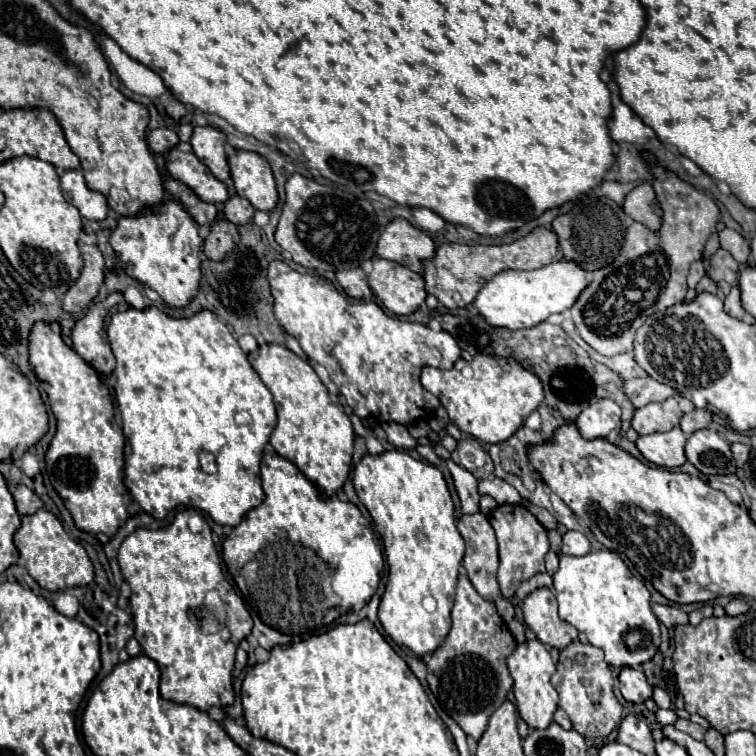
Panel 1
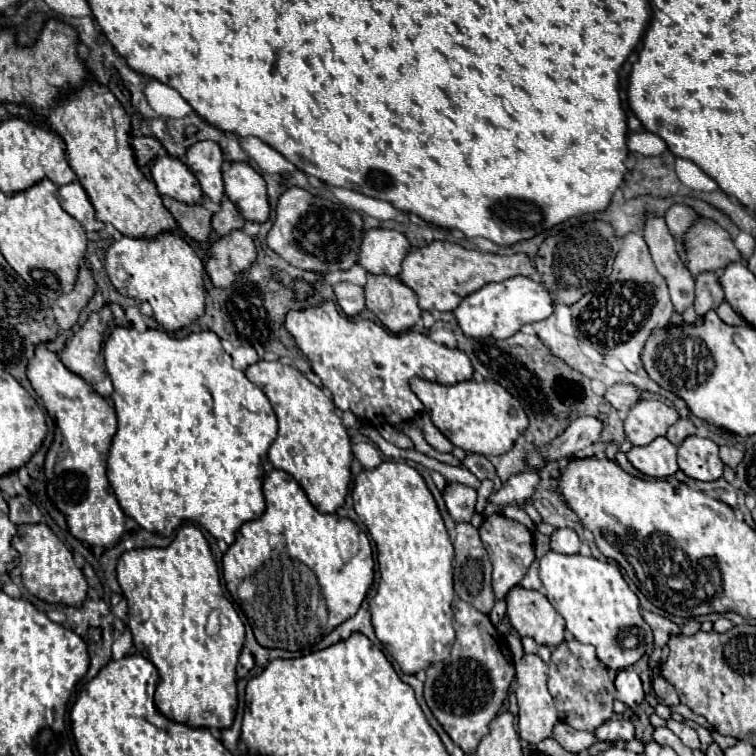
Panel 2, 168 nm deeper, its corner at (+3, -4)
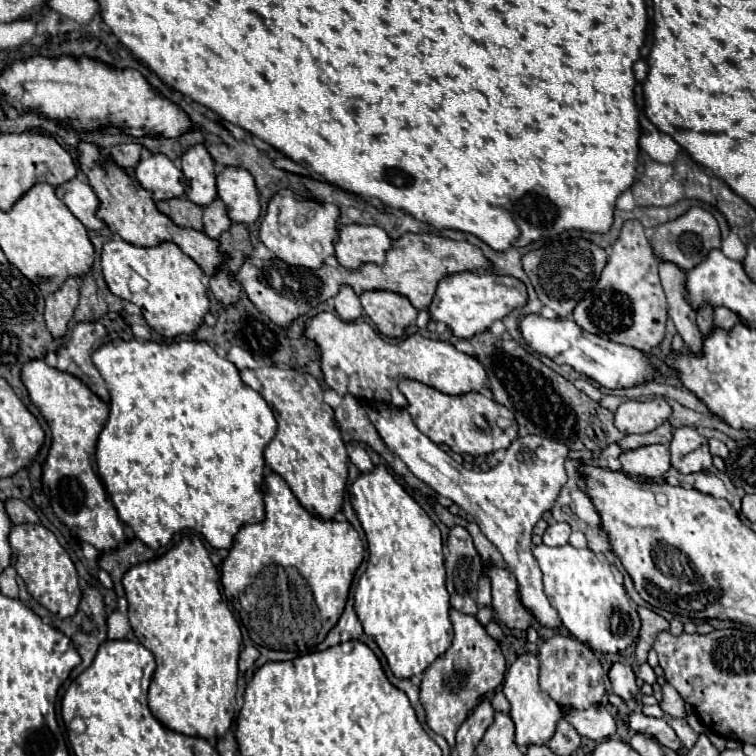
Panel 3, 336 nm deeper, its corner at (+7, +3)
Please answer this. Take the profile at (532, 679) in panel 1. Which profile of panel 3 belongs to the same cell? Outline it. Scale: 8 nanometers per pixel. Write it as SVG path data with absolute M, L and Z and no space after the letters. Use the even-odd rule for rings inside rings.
M523 653L517 657L517 661L509 667L507 675L505 675L505 683L503 683L503 693L511 703L511 719L515 723L515 743L517 745L545 745L553 733L555 733L555 725L557 721L563 717L561 707L541 691L539 687L539 659L537 655L531 653Z

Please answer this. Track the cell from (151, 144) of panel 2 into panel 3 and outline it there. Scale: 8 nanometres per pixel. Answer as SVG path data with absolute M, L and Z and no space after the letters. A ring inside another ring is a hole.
M121 143L121 145L111 147L109 155L111 155L111 159L115 159L117 165L121 165L123 169L129 169L139 163L141 149L143 149L141 143Z

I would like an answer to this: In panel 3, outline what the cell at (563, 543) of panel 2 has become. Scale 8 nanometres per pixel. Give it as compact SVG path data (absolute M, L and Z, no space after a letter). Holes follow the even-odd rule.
M551 523L545 529L543 543L549 545L549 547L561 547L561 545L567 545L569 543L569 535L571 535L569 523Z

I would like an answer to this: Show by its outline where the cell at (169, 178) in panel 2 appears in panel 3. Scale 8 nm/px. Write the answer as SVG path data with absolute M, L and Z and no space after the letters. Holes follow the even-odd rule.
M155 153L139 161L139 165L135 167L135 175L139 185L153 193L155 201L185 195L187 185L183 171L163 153Z

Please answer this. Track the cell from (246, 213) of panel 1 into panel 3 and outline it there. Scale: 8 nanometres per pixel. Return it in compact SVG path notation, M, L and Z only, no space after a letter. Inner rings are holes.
M215 199L207 207L203 207L203 223L205 223L205 233L211 239L217 239L223 231L227 231L231 227L231 219L229 219L225 203L221 199Z

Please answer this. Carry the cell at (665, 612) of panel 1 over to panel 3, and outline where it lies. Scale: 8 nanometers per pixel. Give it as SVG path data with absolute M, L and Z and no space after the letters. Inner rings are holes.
M637 607L637 611L639 611L639 617L641 617L641 633L639 633L639 641L637 641L635 659L641 665L641 663L647 661L647 653L653 647L657 633L669 629L669 621L663 619L661 615L653 613L651 609L645 609L645 607Z

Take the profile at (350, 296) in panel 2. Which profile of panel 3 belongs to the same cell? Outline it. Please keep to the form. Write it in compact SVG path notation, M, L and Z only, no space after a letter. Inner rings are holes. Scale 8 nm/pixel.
M343 285L339 289L339 293L333 297L335 301L335 311L343 321L355 321L363 315L363 307L361 301L357 297L357 293L353 291L351 285Z

